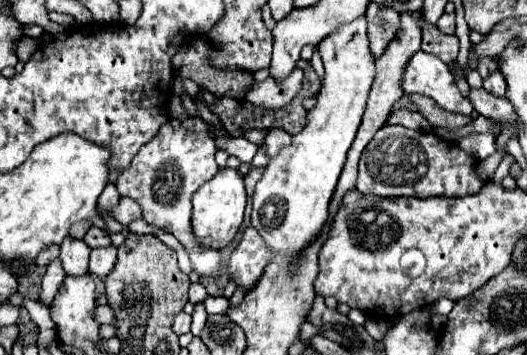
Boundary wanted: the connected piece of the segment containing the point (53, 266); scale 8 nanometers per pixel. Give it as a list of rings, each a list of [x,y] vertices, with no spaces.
[[[55,259],[53,263],[47,265],[47,271],[45,271],[43,283],[41,283],[41,287],[43,287],[43,289],[41,289],[41,303],[49,305],[49,303],[53,301],[53,297],[55,297],[55,293],[57,293],[57,289],[61,287],[61,283],[63,283],[65,277],[67,277],[67,275],[65,275],[59,259]]]

